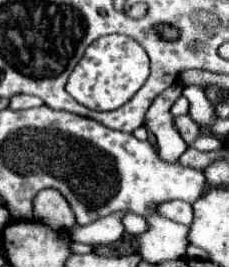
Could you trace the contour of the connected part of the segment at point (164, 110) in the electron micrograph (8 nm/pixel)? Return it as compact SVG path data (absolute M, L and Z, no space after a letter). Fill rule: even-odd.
M172 85L168 87L164 93L160 93L154 103L150 105L146 117L144 117L144 125L146 129L150 129L156 135L158 141L158 155L164 161L178 161L178 157L184 153L186 143L180 137L180 133L174 127L174 119L170 115L170 107L174 105L174 101L182 95L182 87L180 85Z

